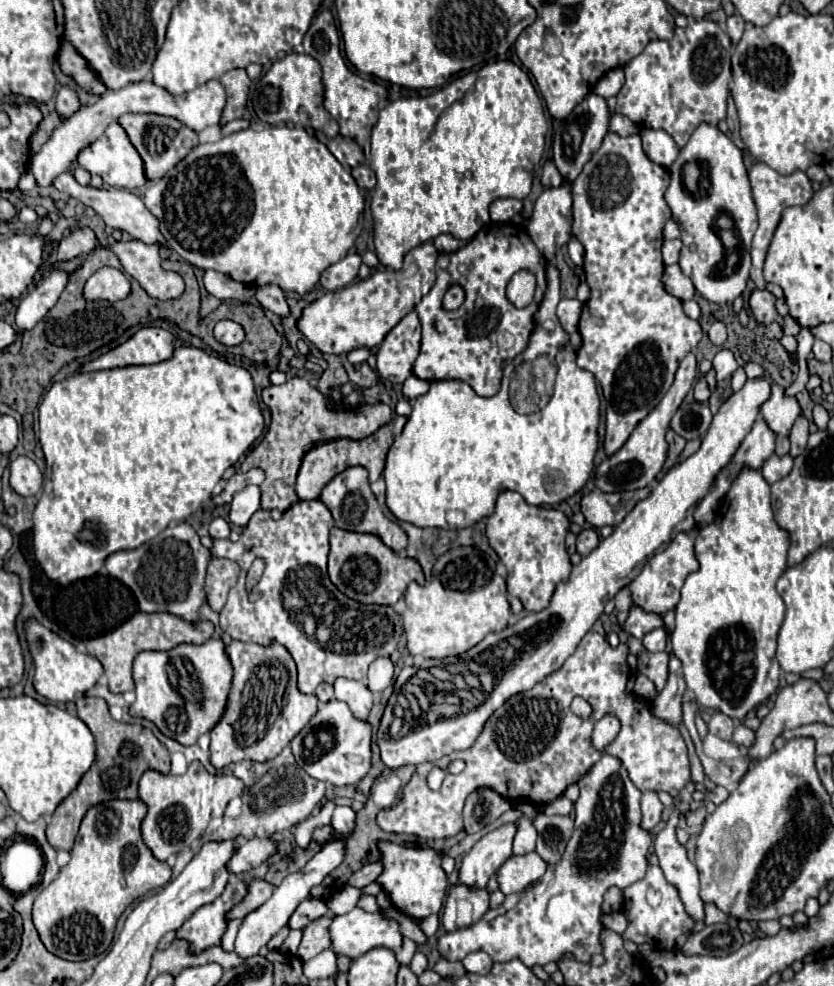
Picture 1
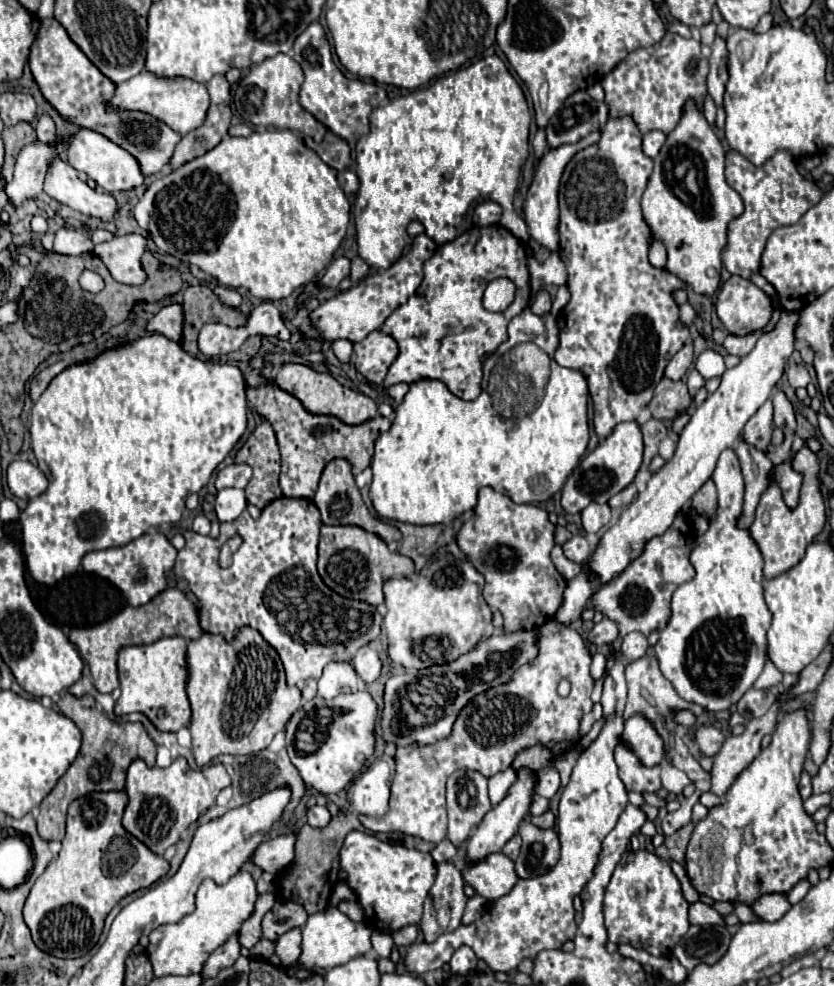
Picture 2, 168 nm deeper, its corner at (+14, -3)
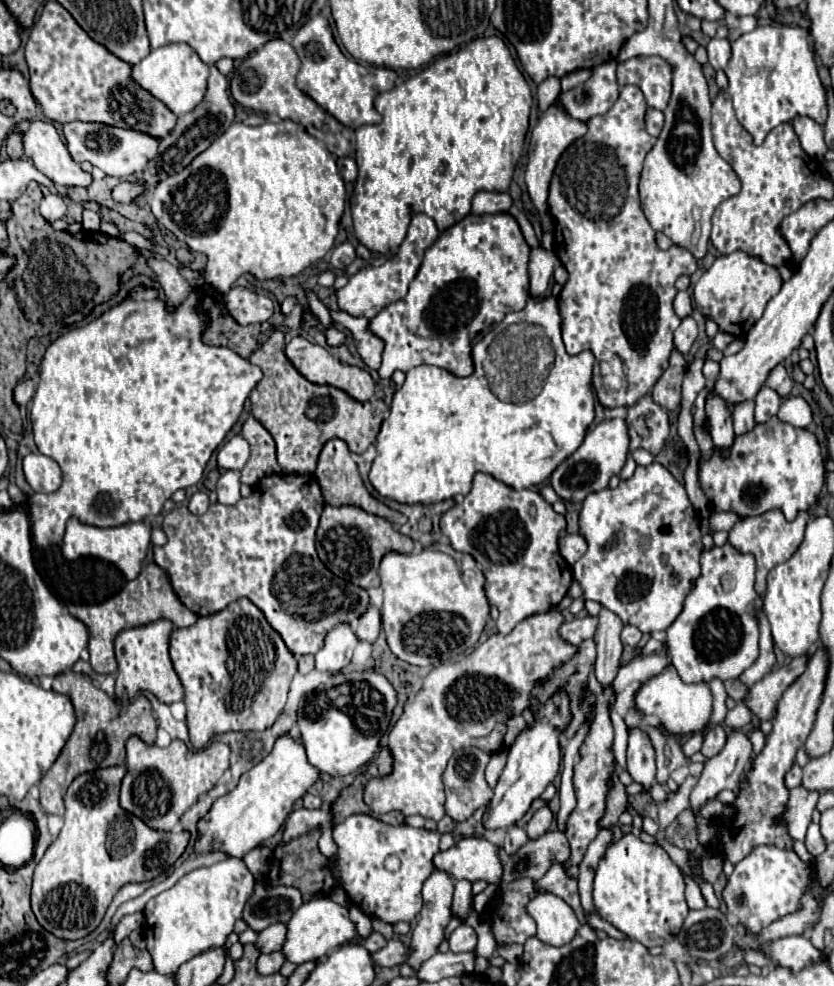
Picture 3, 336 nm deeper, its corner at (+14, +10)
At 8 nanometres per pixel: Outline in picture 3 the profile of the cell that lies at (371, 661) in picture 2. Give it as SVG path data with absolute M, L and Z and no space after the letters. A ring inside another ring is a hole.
M370 605L370 609L358 621L354 621L352 629L360 641L374 643L380 635L380 613Z

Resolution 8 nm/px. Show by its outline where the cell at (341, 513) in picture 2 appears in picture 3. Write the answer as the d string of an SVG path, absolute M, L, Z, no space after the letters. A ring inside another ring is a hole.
M330 439L322 453L320 453L320 459L318 459L318 469L316 469L316 479L320 483L320 489L322 489L322 495L324 495L324 501L326 505L332 505L332 507L342 507L342 505L354 505L354 507L362 507L366 513L372 513L372 515L378 515L378 517L384 517L386 521L390 523L396 523L396 525L404 525L406 523L406 517L390 507L386 507L384 503L380 503L378 499L374 499L364 483L362 483L362 477L358 473L358 467L356 463L352 461L352 455L348 451L348 445L342 441L342 439Z

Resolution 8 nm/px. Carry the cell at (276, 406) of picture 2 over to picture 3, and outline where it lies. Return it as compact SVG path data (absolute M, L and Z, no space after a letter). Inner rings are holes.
M274 331L270 339L260 345L250 361L264 373L262 381L250 393L252 415L270 431L276 441L276 455L282 473L310 475L316 471L318 455L326 441L342 439L352 453L364 453L380 431L380 423L388 413L384 401L372 397L370 401L354 401L344 391L328 385L314 385L304 379L284 355L284 335Z

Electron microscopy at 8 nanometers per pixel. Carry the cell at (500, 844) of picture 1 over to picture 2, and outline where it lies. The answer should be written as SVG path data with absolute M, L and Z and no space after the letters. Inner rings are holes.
M530 768L516 770L516 782L510 786L506 798L484 816L480 826L468 838L466 862L476 862L476 860L482 860L484 856L488 856L492 852L500 852L502 850L502 846L518 832L520 822L530 816L530 804L532 804L532 796L534 796L536 784L538 784L538 780L536 780L536 772L534 770L530 770Z

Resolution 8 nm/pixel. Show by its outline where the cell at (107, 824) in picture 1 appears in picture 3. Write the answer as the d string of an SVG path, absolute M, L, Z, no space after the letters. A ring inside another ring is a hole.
M126 767L96 769L78 775L64 797L64 827L34 869L32 911L52 935L74 941L90 935L102 921L110 901L126 883L162 875L186 849L186 831L154 831L118 805Z

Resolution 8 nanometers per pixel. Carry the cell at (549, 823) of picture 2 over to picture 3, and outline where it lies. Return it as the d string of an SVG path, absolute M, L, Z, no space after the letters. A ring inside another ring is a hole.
M542 807L542 809L538 809L538 811L532 815L532 819L528 821L528 825L526 825L526 833L528 833L528 837L530 837L530 839L540 837L542 833L548 831L550 823L552 823L552 811L550 811L550 807Z

